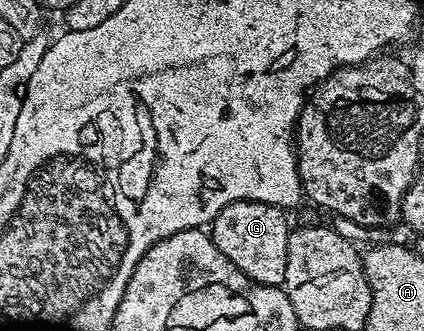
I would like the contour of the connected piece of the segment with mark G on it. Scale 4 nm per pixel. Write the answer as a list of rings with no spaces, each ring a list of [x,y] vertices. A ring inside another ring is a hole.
[[[245,199],[234,201],[230,205],[226,205],[226,209],[222,209],[218,213],[218,217],[212,220],[210,234],[214,245],[218,245],[221,253],[242,273],[246,273],[246,277],[250,277],[255,283],[279,287],[286,277],[287,239],[290,232],[290,224],[288,225],[288,219],[284,215],[287,214],[281,208],[269,203],[246,201]]]

